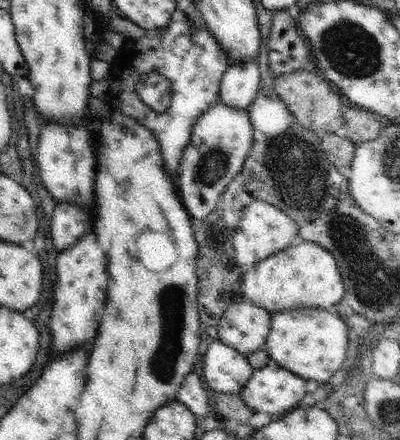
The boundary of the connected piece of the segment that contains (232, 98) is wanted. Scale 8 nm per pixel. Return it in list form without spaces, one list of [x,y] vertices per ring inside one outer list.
[[[258,58],[248,63],[229,65],[221,79],[219,100],[232,109],[248,111],[261,89],[260,77]]]

